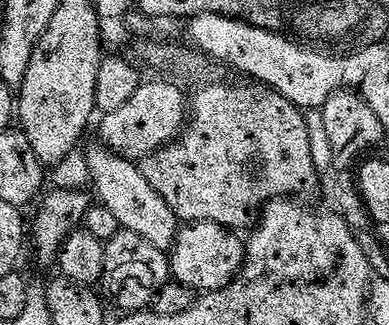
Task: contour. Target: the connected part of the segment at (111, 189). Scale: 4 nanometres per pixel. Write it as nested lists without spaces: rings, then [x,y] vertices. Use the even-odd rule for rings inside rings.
[[[103,143],[95,144],[87,146],[84,154],[91,188],[96,188],[96,193],[100,196],[97,197],[99,204],[110,209],[111,214],[117,219],[119,228],[134,231],[134,235],[142,235],[142,239],[154,243],[154,247],[165,251],[171,250],[178,228],[176,213],[170,211],[162,195],[158,195],[158,191],[154,191],[154,187],[146,183],[146,175],[142,175],[139,164],[135,160],[115,153]]]

